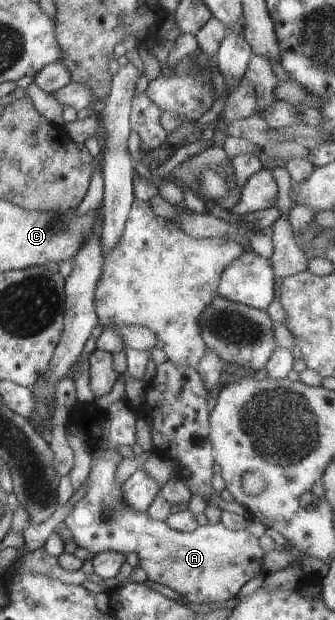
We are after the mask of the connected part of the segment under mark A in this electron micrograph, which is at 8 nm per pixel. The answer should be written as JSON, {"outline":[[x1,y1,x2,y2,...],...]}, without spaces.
{"outline":[[126,399,116,401,107,410,97,410,95,402,78,400,68,422,83,428,90,453,95,453,98,460,92,460,87,494,63,522,69,527,78,547,95,555,105,551,126,556,135,554,151,582,179,592,193,604,211,604,222,600,230,603,245,582,260,575,265,579,269,575,263,564,266,552,259,545,259,539,248,531,232,531,220,522,198,525,193,532,182,533,172,529,165,521,148,518,147,511,134,511,124,502,122,485,115,482,115,470,123,459,117,452,117,446,135,444,135,428,140,415]]}

